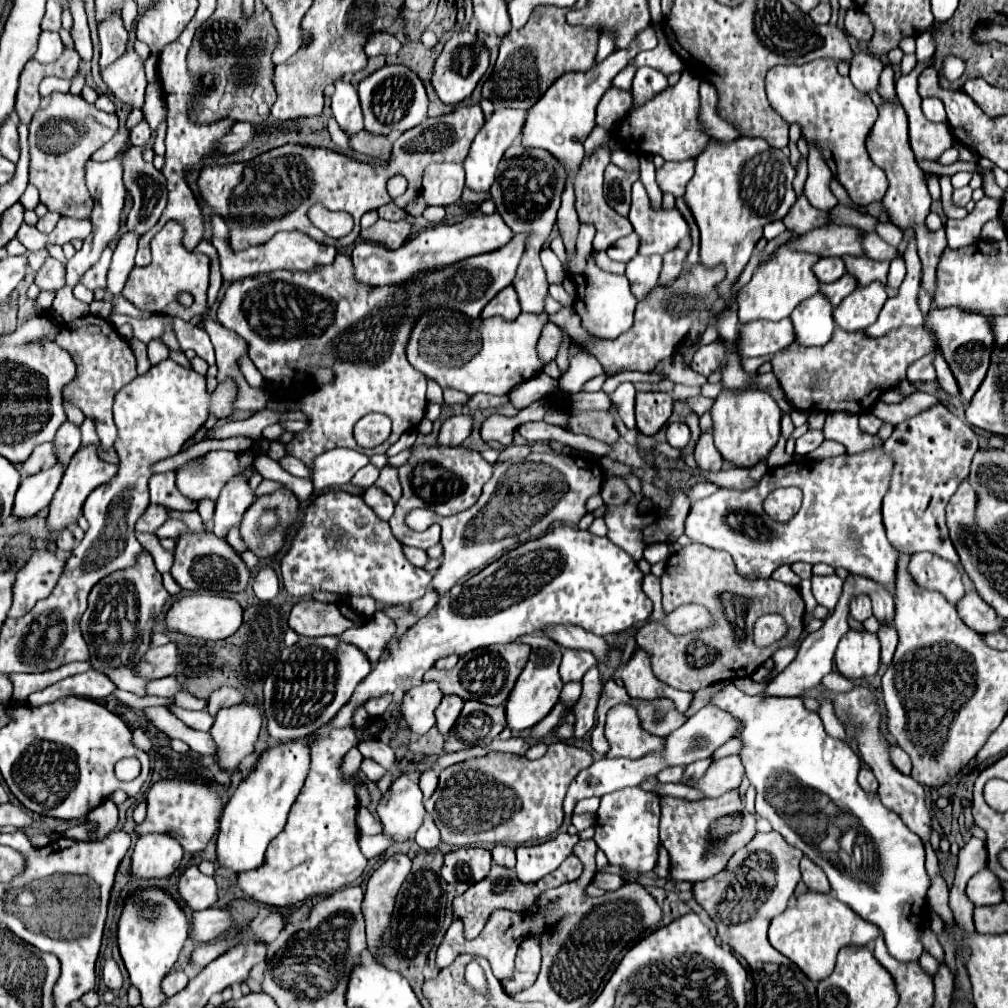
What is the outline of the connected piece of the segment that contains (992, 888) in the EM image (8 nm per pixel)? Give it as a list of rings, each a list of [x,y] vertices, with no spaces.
[[[978,871],[966,885],[966,897],[976,905],[996,905],[1002,901],[1002,891],[1000,891],[1000,883],[998,877],[990,871]]]

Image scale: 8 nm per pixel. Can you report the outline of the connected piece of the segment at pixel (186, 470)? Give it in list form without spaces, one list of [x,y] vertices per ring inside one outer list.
[[[208,451],[204,455],[202,467],[184,465],[178,471],[178,489],[194,501],[202,497],[218,499],[224,483],[240,471],[238,455],[232,451]]]

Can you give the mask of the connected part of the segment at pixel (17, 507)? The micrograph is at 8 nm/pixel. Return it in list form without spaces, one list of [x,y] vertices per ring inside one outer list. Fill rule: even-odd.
[[[54,465],[48,471],[40,471],[32,477],[22,479],[16,499],[14,499],[14,507],[12,507],[12,515],[18,519],[28,519],[34,517],[36,513],[40,513],[46,505],[50,505],[60,479],[62,479],[64,469],[60,465]]]

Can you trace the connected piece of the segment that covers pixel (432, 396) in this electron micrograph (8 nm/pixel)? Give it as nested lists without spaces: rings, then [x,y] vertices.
[[[427,380],[427,392],[426,398],[428,403],[443,404],[443,390],[442,388],[432,380]]]

